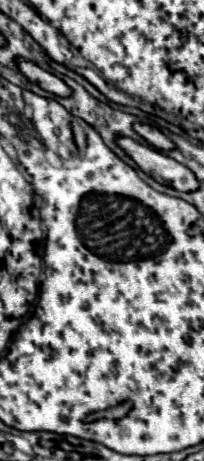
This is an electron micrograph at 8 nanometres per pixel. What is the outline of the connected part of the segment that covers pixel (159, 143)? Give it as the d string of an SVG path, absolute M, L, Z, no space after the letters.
M134 122L134 130L136 130L150 146L154 146L154 148L158 148L158 150L172 150L172 148L174 148L174 144L172 144L160 130L156 130L156 128L148 126L148 124Z

